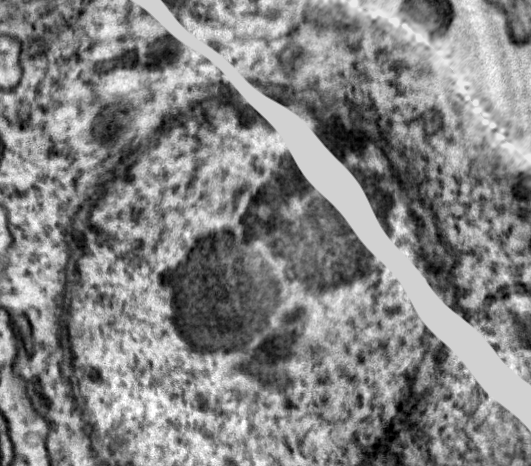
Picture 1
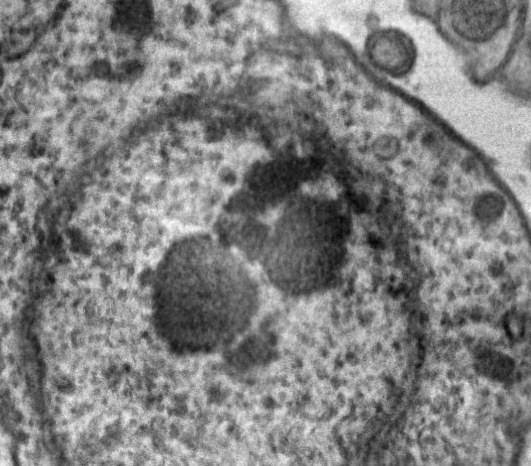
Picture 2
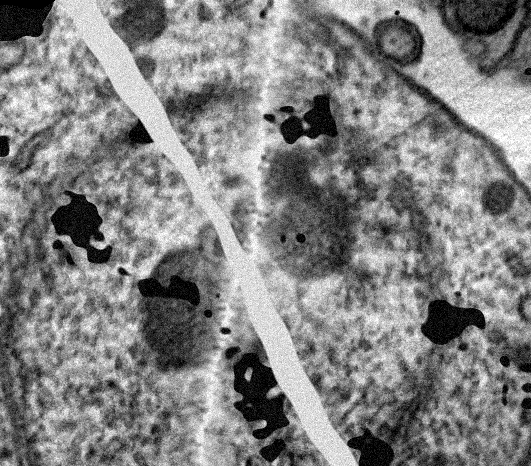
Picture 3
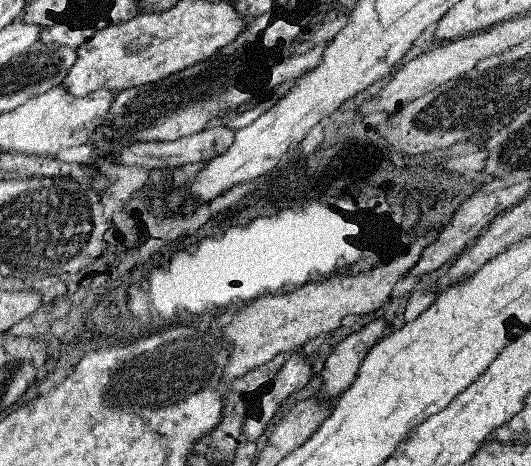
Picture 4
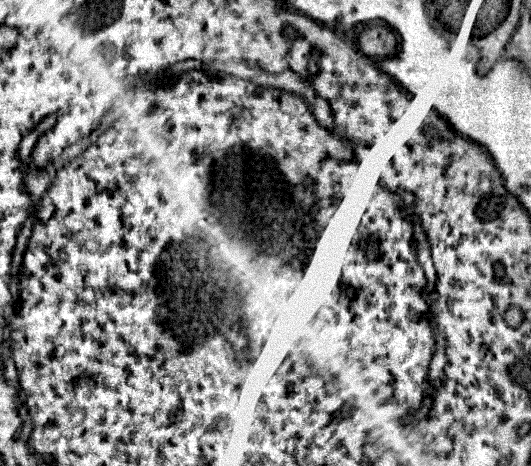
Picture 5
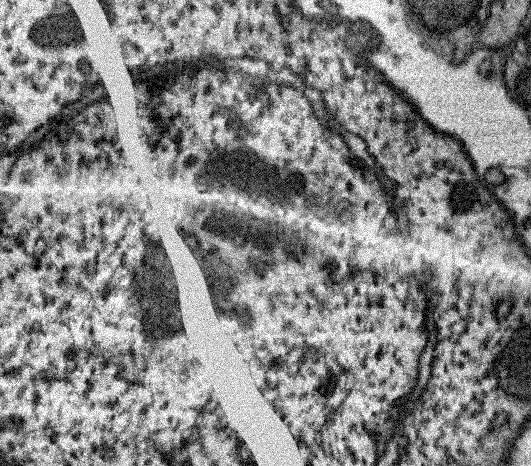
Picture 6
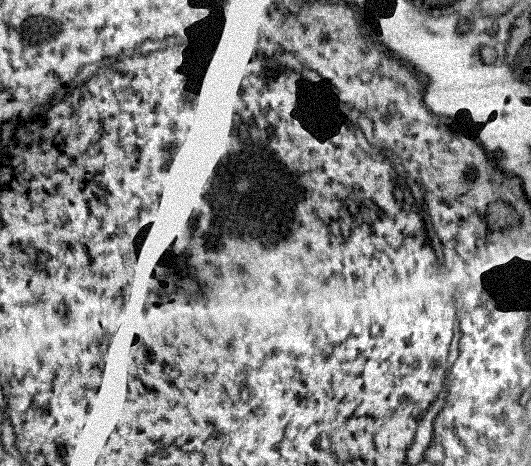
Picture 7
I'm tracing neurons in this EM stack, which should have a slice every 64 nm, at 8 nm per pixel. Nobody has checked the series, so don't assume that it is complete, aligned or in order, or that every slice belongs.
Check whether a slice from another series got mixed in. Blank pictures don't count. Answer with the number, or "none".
4

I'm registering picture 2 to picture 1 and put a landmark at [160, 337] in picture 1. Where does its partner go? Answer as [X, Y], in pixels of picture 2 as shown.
[140, 339]

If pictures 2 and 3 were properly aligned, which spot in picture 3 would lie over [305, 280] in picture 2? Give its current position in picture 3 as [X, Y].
[317, 266]

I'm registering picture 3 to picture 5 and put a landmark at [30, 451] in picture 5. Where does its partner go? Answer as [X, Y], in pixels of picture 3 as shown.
[16, 465]

